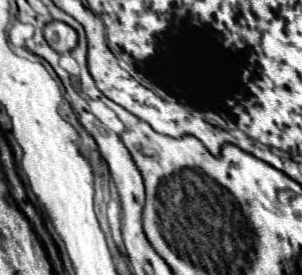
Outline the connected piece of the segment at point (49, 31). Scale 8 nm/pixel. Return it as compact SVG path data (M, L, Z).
M52 21L52 23L48 23L48 25L44 27L44 39L46 39L46 43L48 43L54 51L58 51L58 53L72 51L72 49L76 47L76 41L78 41L76 31L74 31L70 25L62 23L62 21Z

